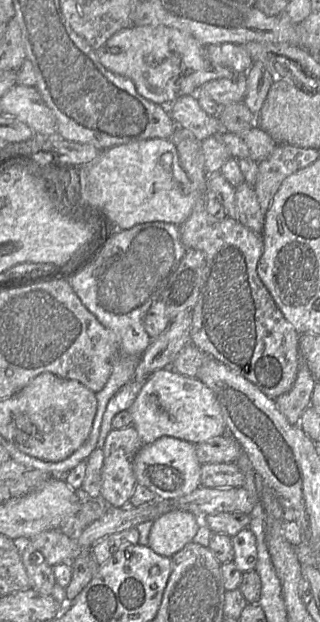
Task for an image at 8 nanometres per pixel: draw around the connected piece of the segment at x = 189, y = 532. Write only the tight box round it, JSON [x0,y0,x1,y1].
[148,510,201,558]

